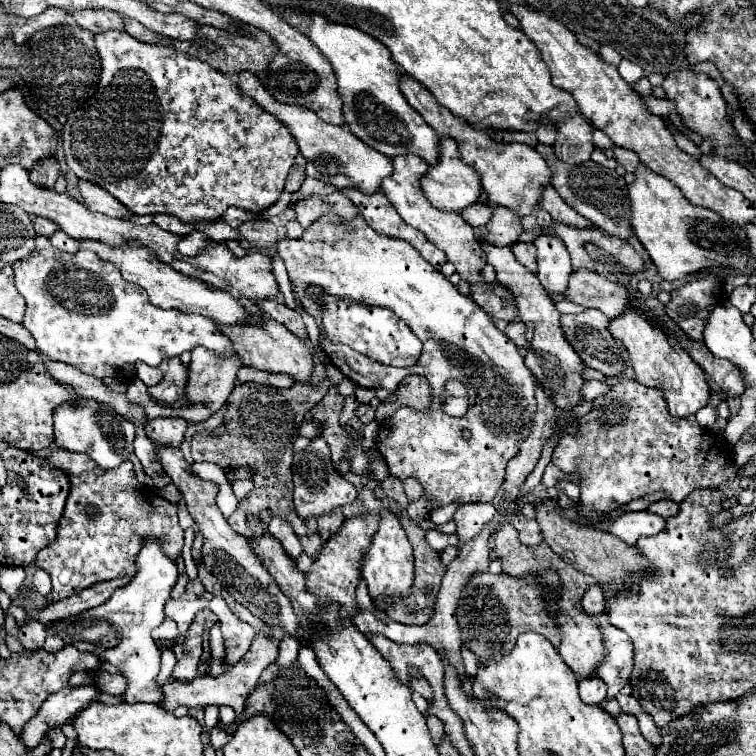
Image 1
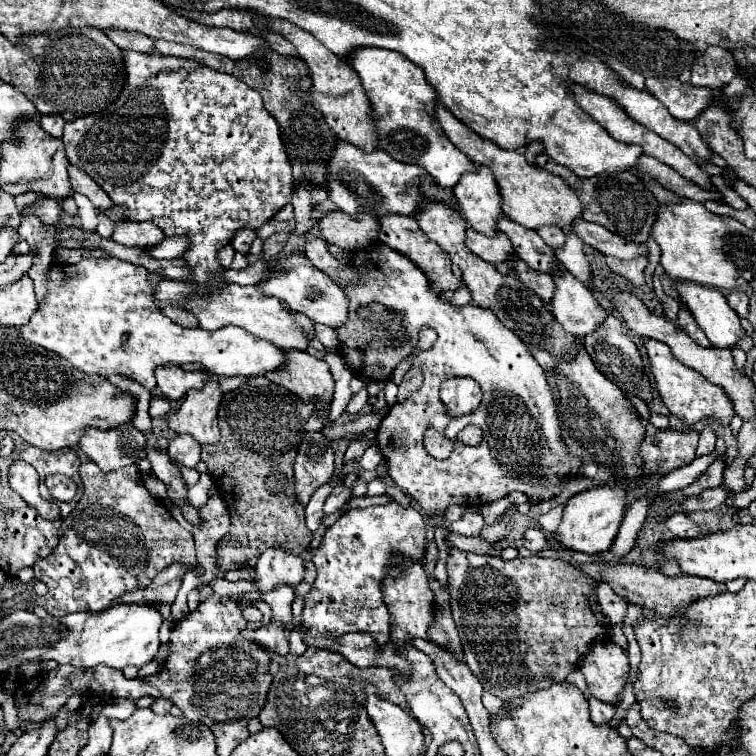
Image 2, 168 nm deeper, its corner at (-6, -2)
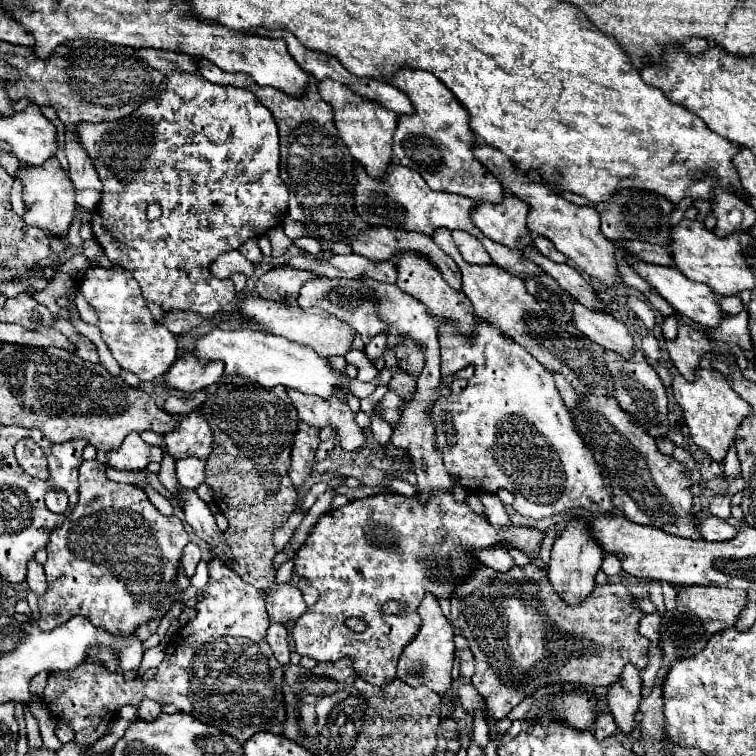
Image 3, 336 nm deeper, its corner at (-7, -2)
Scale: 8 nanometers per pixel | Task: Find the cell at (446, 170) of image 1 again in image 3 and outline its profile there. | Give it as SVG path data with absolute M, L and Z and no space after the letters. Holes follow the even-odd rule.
M503 194L499 204L477 202L471 210L471 220L493 242L521 250L533 240L525 224L527 210L527 202L513 194Z

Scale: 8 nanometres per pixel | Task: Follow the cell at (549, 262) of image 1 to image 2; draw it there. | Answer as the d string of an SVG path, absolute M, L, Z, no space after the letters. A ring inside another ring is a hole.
M564 270L562 276L556 276L556 294L552 300L554 318L572 334L592 334L602 326L608 312L602 308L594 294L576 280L570 272Z

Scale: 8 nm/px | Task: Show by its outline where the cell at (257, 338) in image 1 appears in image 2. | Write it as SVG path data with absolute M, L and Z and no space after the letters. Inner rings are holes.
M286 350L286 366L282 366L282 370L276 370L276 372L270 372L266 374L266 378L274 384L280 384L284 386L286 390L290 390L292 394L296 394L298 398L302 398L302 402L318 402L318 406L314 408L314 414L310 414L308 422L306 422L306 430L310 432L322 432L324 428L324 418L320 412L324 412L330 402L332 402L332 396L334 396L334 378L330 374L330 368L324 360L318 360L310 354L304 354L300 350Z

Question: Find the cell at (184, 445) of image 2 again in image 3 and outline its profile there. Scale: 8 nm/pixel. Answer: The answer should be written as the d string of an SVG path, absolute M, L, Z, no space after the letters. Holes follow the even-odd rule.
M179 458L175 470L183 488L197 488L205 480L205 460L201 462L199 458Z

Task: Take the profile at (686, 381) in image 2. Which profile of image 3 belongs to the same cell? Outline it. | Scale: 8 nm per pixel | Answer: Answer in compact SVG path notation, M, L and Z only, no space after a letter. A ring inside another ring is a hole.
M669 360L669 372L673 376L673 396L683 410L683 418L691 440L703 448L713 460L721 462L727 454L729 444L735 440L739 422L751 412L751 406L729 386L727 378L713 368L697 368L695 380L687 380L679 374L677 366Z

